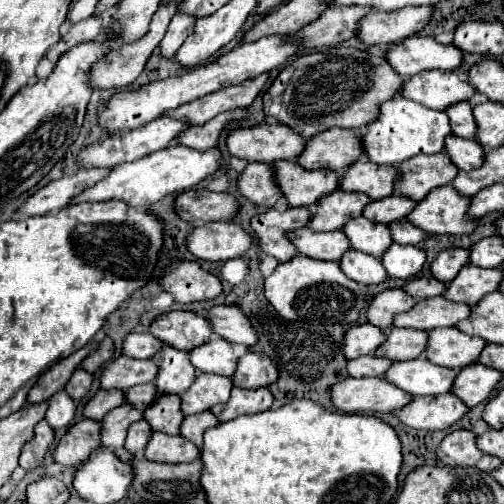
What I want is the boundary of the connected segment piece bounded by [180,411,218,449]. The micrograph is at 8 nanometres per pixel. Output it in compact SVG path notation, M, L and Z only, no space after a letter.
M204 411L204 413L198 413L198 415L190 415L182 421L182 427L180 427L180 433L190 439L198 449L202 449L202 433L208 429L208 427L216 427L218 425L218 419L212 411Z

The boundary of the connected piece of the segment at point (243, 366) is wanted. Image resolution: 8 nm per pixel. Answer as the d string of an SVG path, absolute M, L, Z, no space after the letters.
M250 351L238 361L238 369L232 381L236 387L242 387L242 389L268 387L268 383L278 381L278 371L268 355Z

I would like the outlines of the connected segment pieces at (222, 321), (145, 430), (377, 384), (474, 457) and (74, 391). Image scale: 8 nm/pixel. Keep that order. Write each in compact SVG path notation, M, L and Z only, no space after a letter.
M236 305L212 307L206 317L212 321L214 333L218 333L222 339L230 343L252 347L252 343L258 341L258 333L254 331L250 319L246 319L246 315Z
M138 421L134 423L130 429L128 429L128 437L126 437L126 449L130 453L138 453L138 451L144 451L148 439L152 435L152 427L148 421Z
M348 377L332 387L332 403L344 413L392 413L406 407L410 399L412 395L378 377Z
M468 429L454 431L444 437L442 445L438 447L438 459L448 467L476 467L480 471L496 471L500 467L500 459L482 453L476 447L476 433Z
M76 369L74 371L74 375L72 375L72 379L66 383L66 393L74 399L74 401L82 401L86 395L88 395L88 391L90 391L90 387L92 387L92 375L90 373L86 373L84 369Z

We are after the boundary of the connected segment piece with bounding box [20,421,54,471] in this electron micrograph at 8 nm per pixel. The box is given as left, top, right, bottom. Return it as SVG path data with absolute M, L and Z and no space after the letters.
M40 421L40 423L36 425L36 435L34 435L34 439L28 441L26 447L22 449L20 467L22 467L24 471L32 471L32 469L40 467L52 443L54 443L54 431L52 431L52 427L50 427L46 421Z

